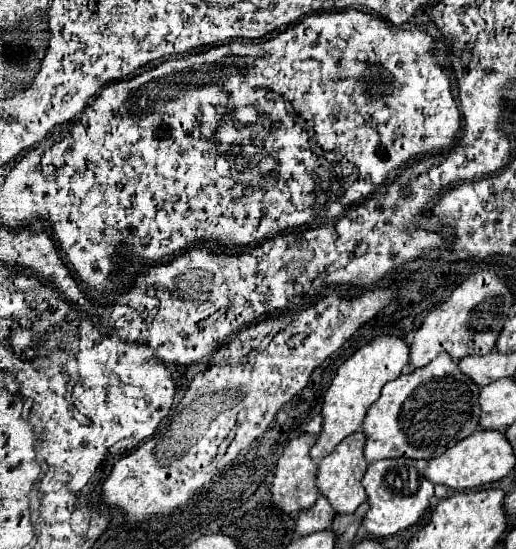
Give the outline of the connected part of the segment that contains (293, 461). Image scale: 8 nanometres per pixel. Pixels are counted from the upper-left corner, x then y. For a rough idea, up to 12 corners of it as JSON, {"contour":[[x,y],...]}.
{"contour":[[319,435],[295,437],[277,461],[271,497],[285,513],[319,497],[309,451]]}

